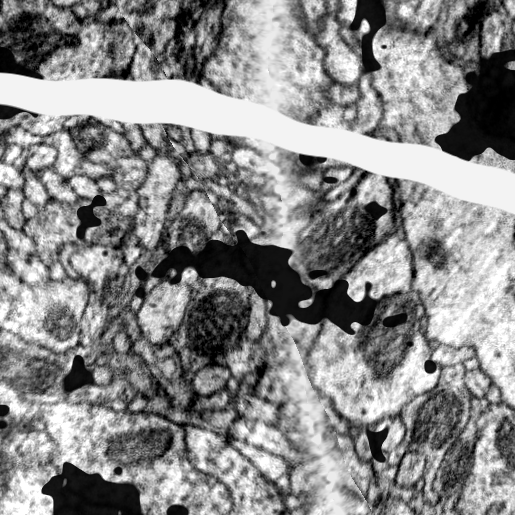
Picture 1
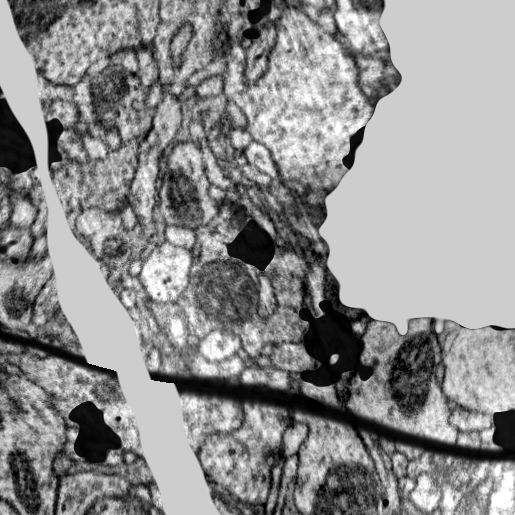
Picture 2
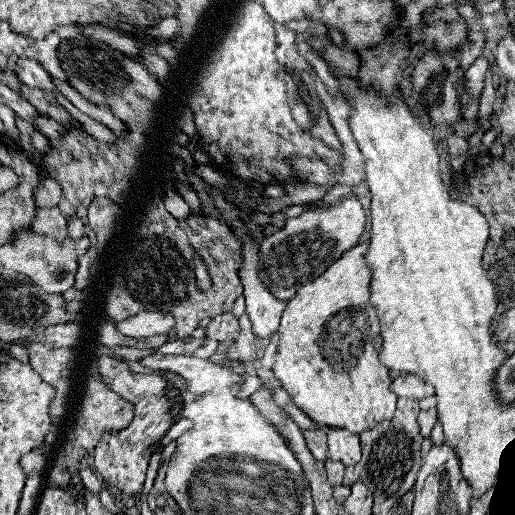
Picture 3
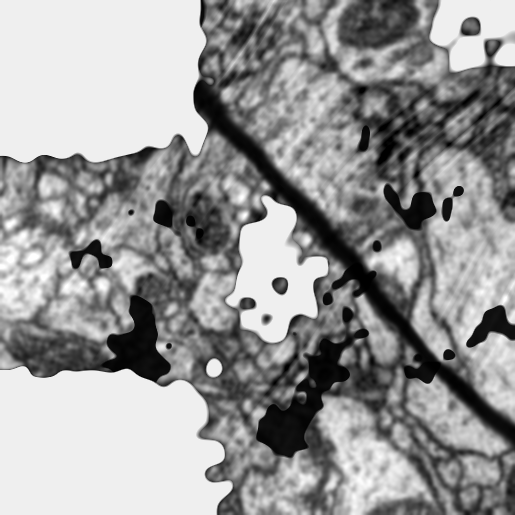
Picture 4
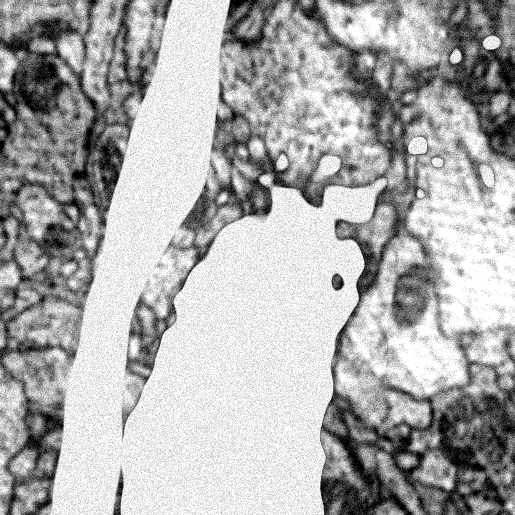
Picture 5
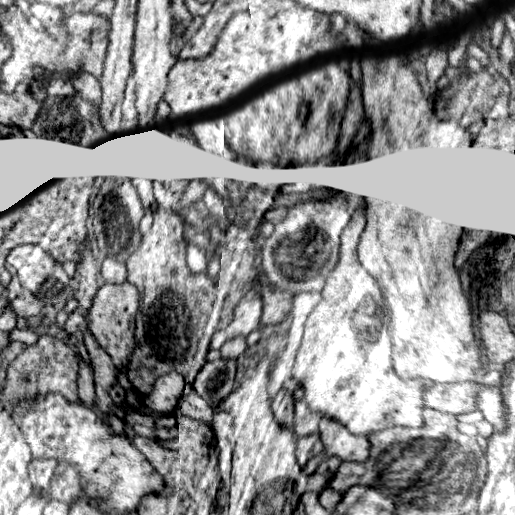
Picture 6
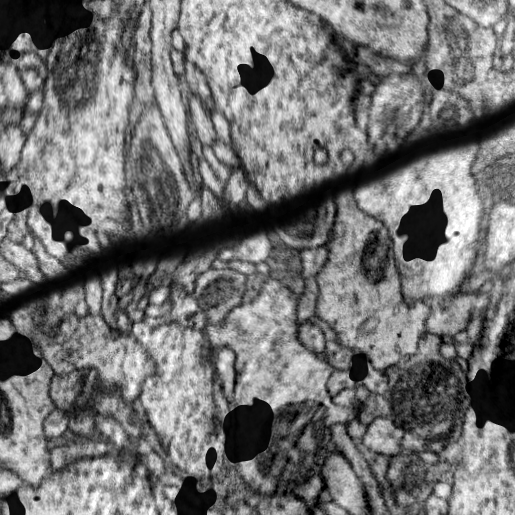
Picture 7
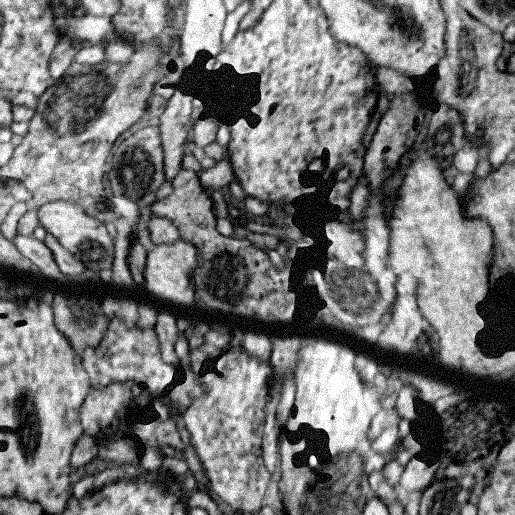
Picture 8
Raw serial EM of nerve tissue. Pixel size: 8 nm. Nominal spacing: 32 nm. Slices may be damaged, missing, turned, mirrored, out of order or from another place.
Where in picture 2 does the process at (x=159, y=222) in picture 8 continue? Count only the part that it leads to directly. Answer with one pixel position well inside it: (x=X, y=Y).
(x=184, y=237)

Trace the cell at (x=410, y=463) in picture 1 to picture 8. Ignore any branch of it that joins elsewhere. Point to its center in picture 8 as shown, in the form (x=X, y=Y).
(x=419, y=472)

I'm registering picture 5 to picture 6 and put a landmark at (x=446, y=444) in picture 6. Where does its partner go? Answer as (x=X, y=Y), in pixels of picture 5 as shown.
(x=485, y=400)

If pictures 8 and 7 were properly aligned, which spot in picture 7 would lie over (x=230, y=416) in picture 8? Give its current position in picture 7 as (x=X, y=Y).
(x=176, y=384)

